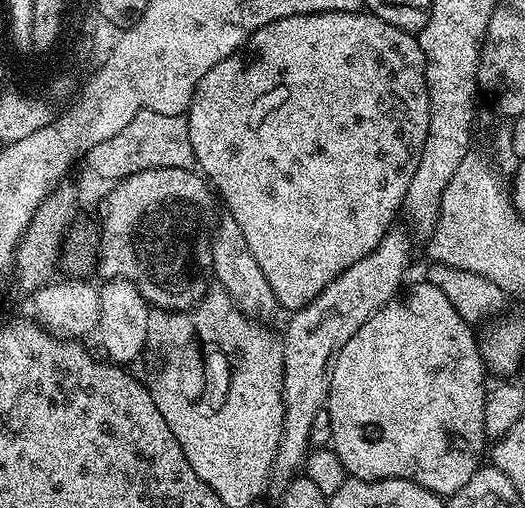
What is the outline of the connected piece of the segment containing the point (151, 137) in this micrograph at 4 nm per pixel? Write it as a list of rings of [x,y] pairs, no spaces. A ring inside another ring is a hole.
[[[141,112],[128,123],[128,127],[119,137],[113,137],[96,146],[89,154],[90,169],[102,181],[117,183],[132,175],[136,169],[126,161],[134,161],[138,169],[159,169],[176,167],[190,169],[195,164],[192,143],[188,139],[188,127],[182,117],[169,117],[159,113]]]

